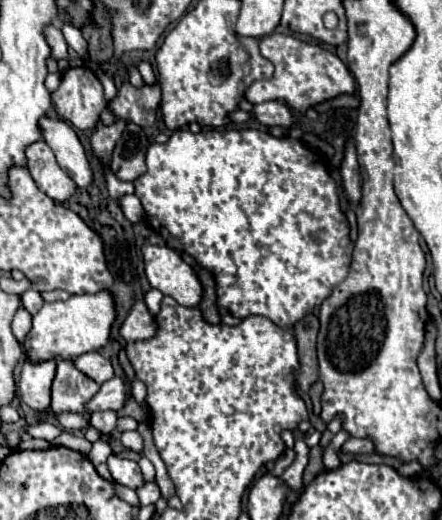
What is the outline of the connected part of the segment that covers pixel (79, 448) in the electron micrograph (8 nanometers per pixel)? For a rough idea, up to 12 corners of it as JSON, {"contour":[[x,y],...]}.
{"contour":[[61,432],[53,446],[65,446],[69,450],[89,454],[91,442],[83,436]]}

